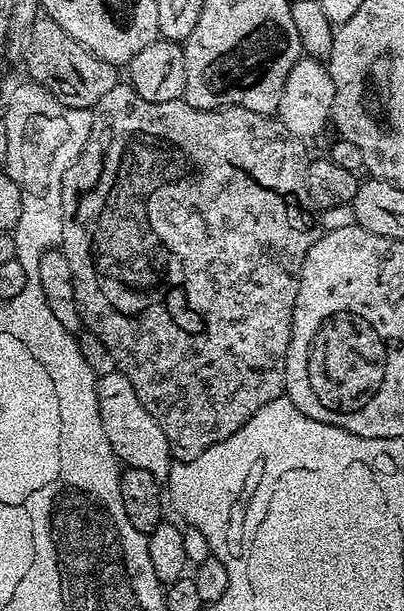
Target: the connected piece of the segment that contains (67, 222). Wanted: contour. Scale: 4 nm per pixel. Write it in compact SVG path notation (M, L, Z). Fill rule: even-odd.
M118 84L114 88L110 88L110 92L106 92L106 96L102 96L102 100L98 100L98 104L94 108L92 134L88 137L88 142L84 145L79 160L64 174L62 180L62 208L64 209L62 249L64 255L70 260L70 268L74 272L72 283L76 289L76 303L80 306L83 325L95 333L98 340L102 340L102 343L106 344L106 348L113 354L115 369L128 377L130 384L138 392L142 404L164 427L164 435L168 441L168 446L172 449L173 459L189 462L202 456L202 452L206 452L206 448L210 448L214 444L226 440L226 436L238 432L238 428L246 425L250 416L254 416L254 412L258 412L258 408L262 408L270 400L285 397L286 356L292 339L292 317L294 316L294 306L298 300L300 273L302 272L302 264L306 260L306 252L310 252L312 243L316 241L322 230L318 221L317 207L306 188L306 172L308 171L310 153L308 154L308 150L304 146L307 146L305 139L294 136L294 132L290 132L290 128L281 124L279 117L250 112L241 106L227 106L224 110L199 110L183 100L151 102L138 96L138 92L130 84Z

